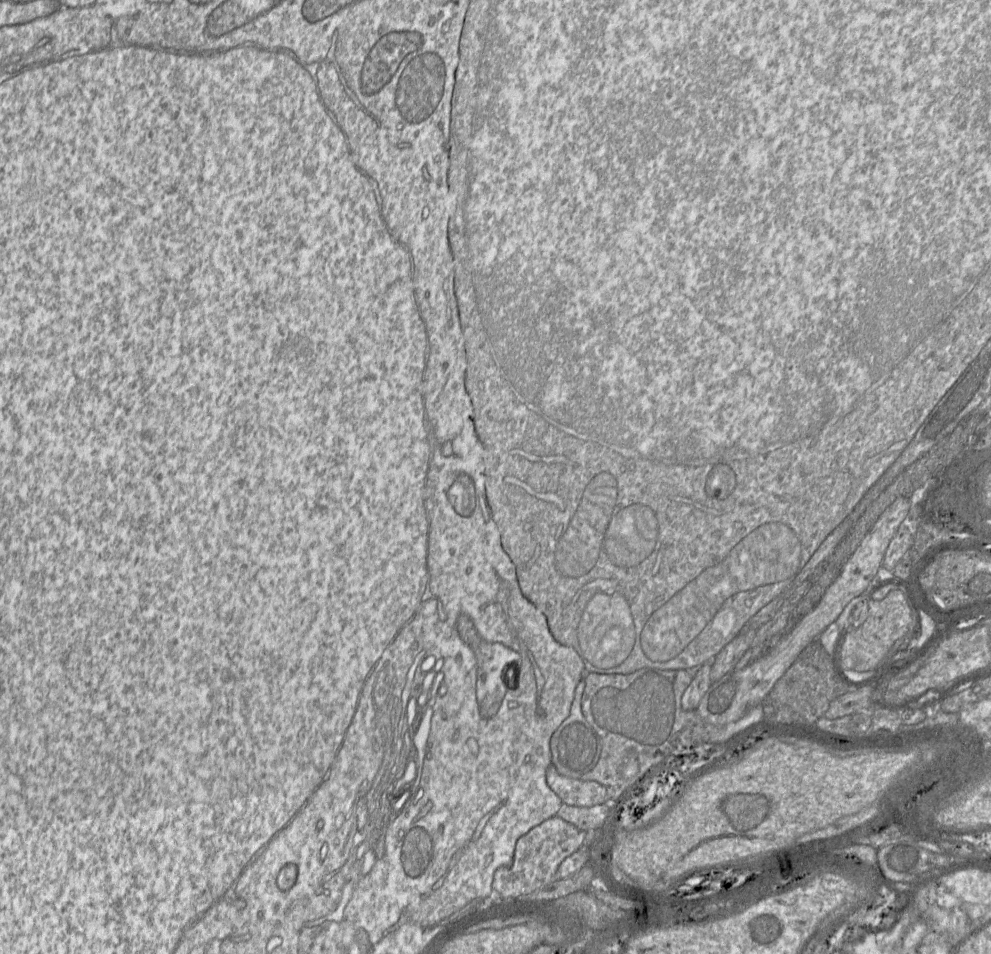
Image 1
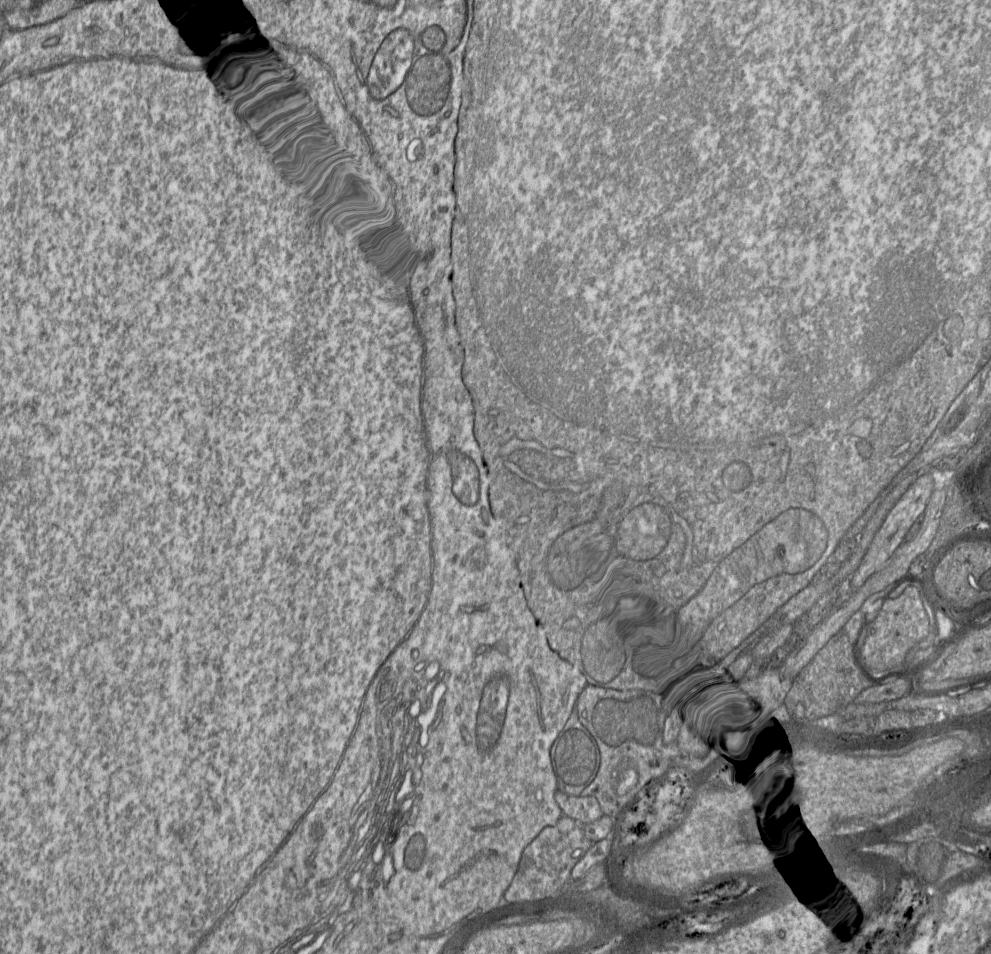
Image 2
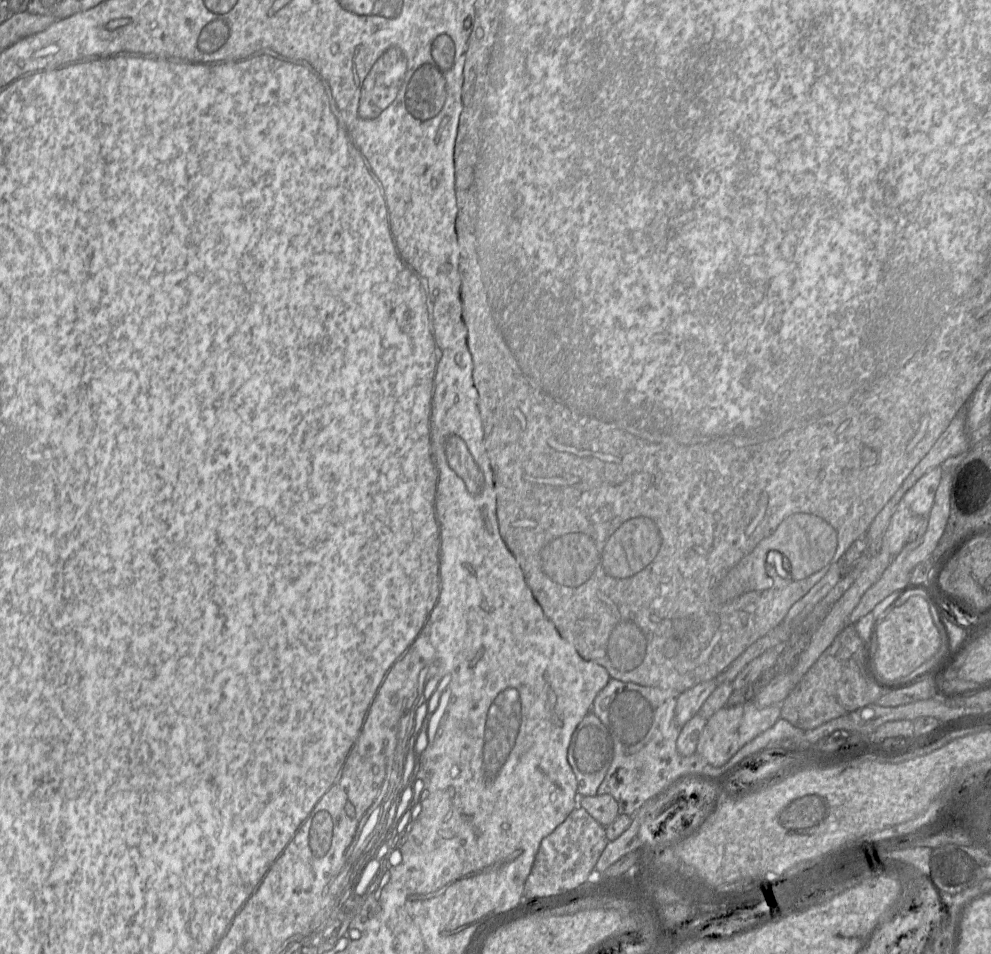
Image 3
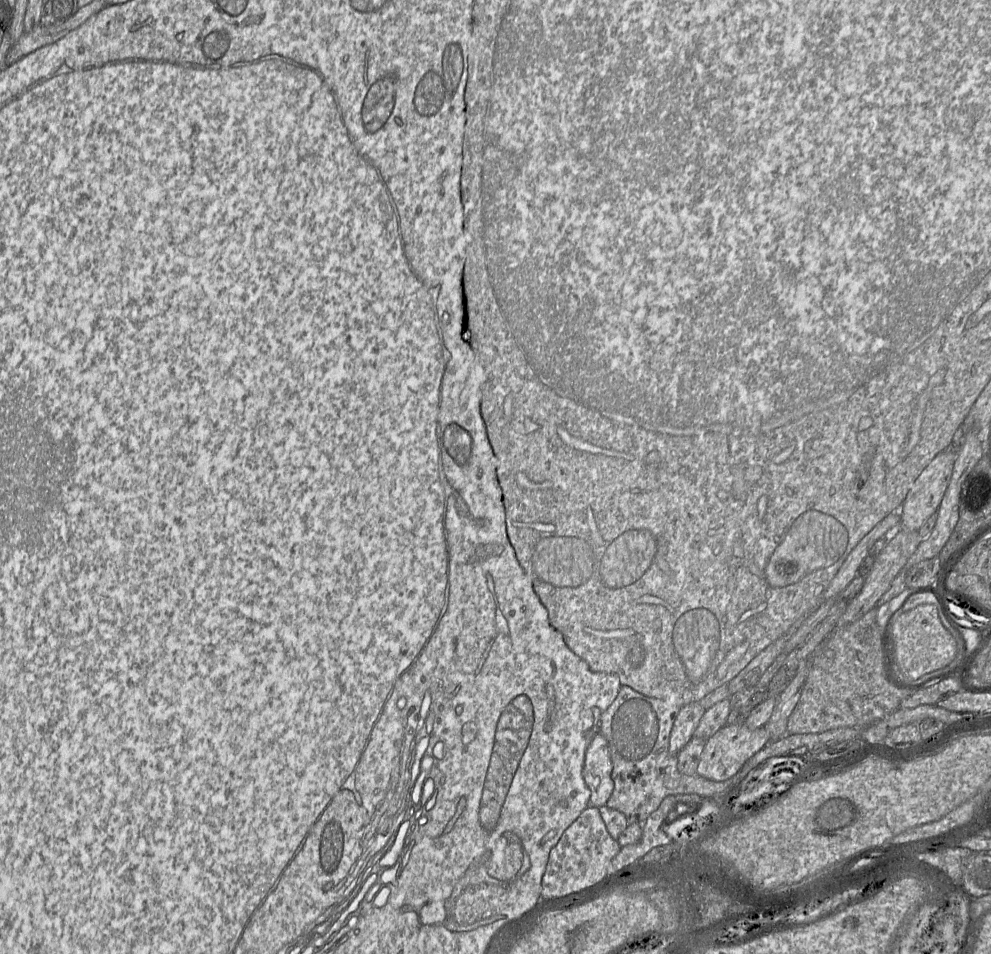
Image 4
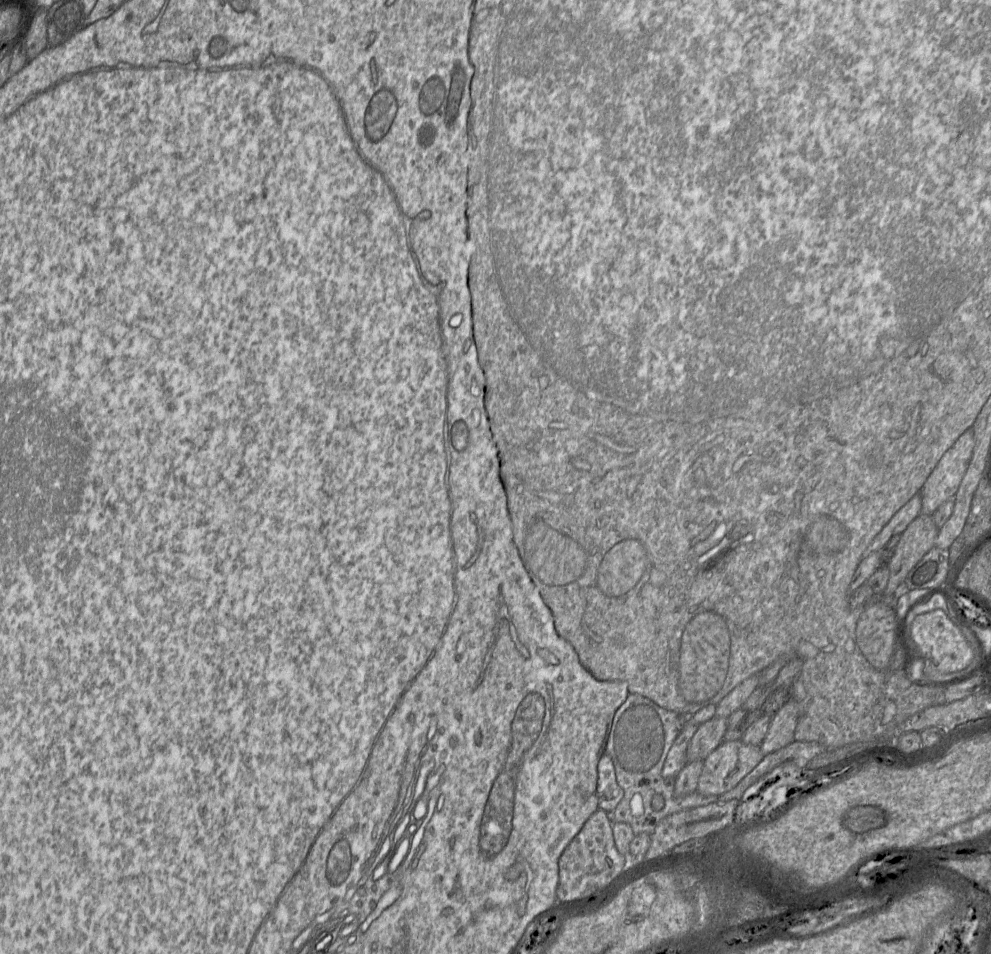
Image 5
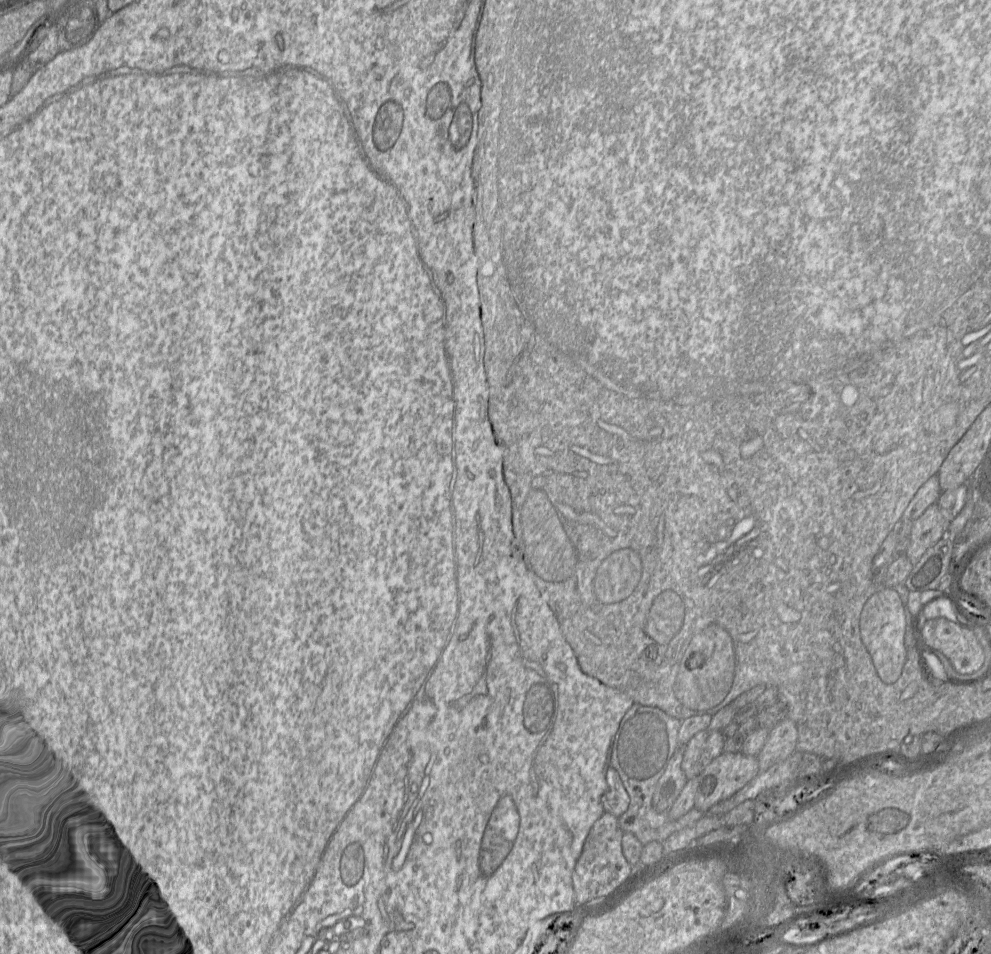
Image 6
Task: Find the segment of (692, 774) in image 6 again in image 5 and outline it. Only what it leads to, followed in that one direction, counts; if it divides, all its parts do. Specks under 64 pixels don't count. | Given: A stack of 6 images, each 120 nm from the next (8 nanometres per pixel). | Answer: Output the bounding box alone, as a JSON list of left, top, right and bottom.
[687,717,728,762]

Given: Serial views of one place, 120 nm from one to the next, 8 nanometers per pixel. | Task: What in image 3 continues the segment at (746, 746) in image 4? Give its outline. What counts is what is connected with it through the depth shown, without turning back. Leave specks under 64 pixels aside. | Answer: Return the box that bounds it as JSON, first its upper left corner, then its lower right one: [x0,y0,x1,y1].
[696,701,781,767]

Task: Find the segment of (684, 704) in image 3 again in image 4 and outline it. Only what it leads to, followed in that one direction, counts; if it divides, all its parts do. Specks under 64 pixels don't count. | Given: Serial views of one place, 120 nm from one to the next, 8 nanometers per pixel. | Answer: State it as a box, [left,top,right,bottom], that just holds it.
[669,701,705,755]

